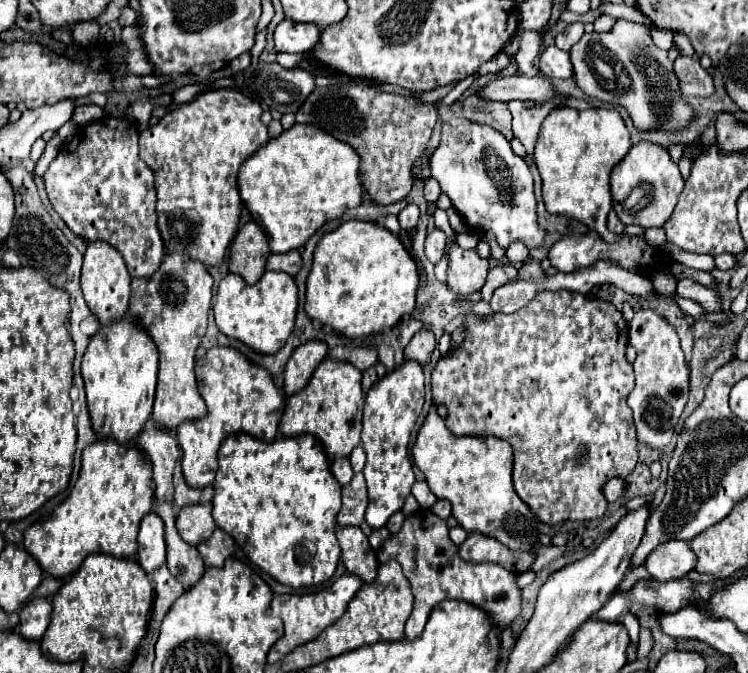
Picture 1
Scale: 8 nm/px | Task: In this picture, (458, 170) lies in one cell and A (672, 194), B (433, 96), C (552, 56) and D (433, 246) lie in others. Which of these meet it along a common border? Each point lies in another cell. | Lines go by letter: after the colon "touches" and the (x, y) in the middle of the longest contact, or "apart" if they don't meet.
A: apart
B: apart
C: apart
D: apart

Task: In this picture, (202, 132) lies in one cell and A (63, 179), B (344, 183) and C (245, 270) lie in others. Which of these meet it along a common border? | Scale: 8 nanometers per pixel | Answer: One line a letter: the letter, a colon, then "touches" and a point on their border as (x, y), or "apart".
A: touches (154, 188)
B: touches (241, 167)
C: touches (232, 241)

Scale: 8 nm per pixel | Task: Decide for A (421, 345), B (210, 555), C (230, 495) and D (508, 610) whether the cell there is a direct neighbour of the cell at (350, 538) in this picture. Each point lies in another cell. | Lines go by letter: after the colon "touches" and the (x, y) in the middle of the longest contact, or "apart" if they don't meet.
A: apart
B: apart
C: touches (338, 543)
D: touches (377, 556)

